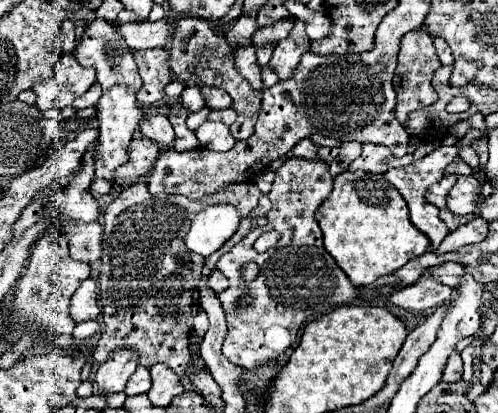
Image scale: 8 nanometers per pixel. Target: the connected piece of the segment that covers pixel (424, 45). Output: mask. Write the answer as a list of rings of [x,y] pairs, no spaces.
[[[415,28],[401,38],[401,52],[399,52],[397,70],[395,70],[395,76],[393,76],[393,88],[397,92],[395,116],[403,126],[407,124],[407,116],[411,112],[415,112],[417,108],[425,108],[425,106],[429,106],[437,100],[437,92],[431,88],[431,78],[433,78],[433,72],[439,66],[441,64],[435,56],[433,38],[429,36],[429,32],[425,28]]]

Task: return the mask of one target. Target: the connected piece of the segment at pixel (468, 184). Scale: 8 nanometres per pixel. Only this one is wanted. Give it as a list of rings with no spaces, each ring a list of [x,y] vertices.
[[[457,176],[457,184],[449,190],[447,206],[453,214],[473,214],[479,200],[479,180],[475,176]]]

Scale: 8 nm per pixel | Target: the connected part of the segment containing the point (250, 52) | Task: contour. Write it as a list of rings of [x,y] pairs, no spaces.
[[[241,46],[235,48],[235,68],[239,74],[253,86],[253,90],[261,92],[261,76],[259,76],[259,64],[255,58],[255,48],[253,46]]]

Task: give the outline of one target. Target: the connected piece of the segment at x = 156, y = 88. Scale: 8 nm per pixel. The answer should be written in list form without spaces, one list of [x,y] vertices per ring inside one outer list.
[[[165,48],[137,50],[135,62],[139,68],[139,76],[143,80],[143,86],[137,92],[137,100],[141,104],[159,102],[165,96],[163,88],[173,80],[169,72],[169,52]]]

